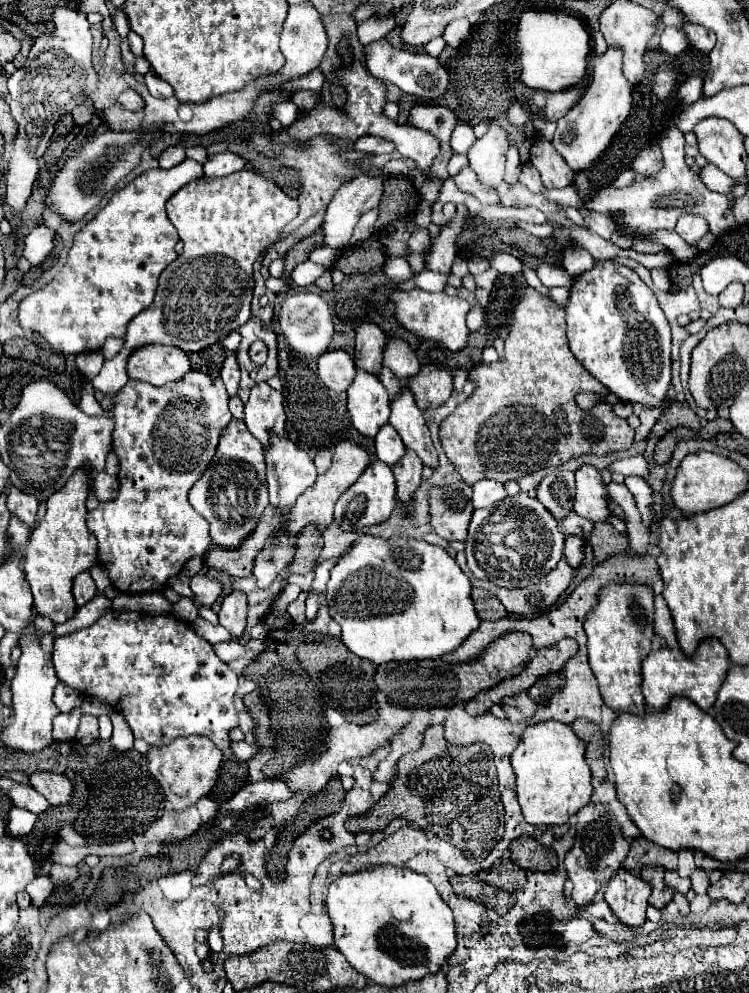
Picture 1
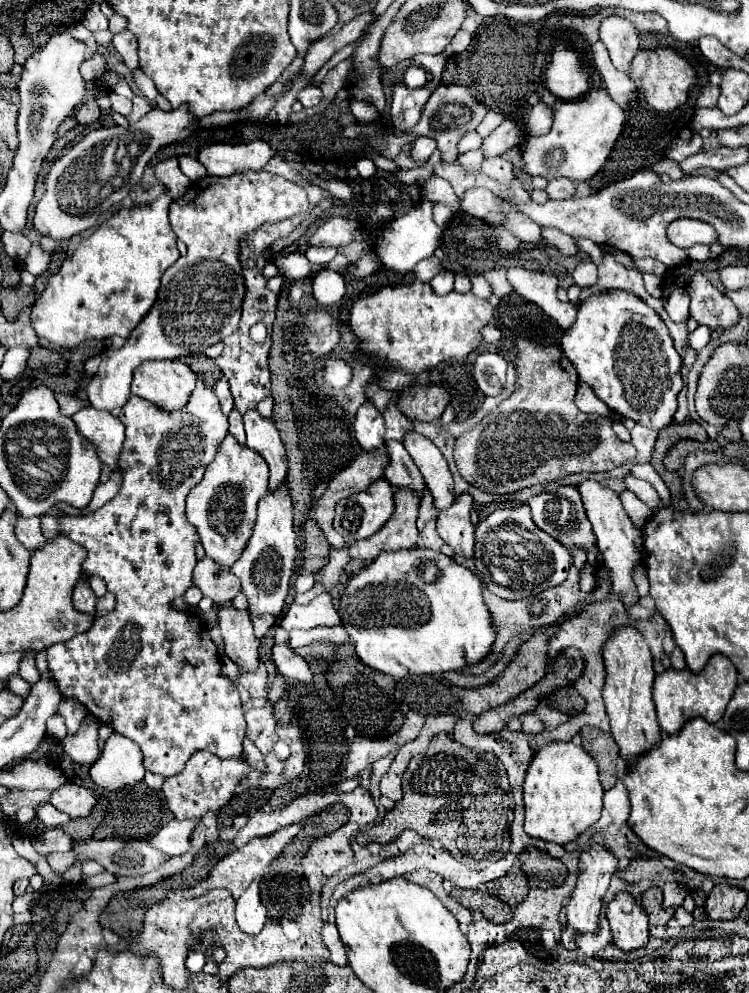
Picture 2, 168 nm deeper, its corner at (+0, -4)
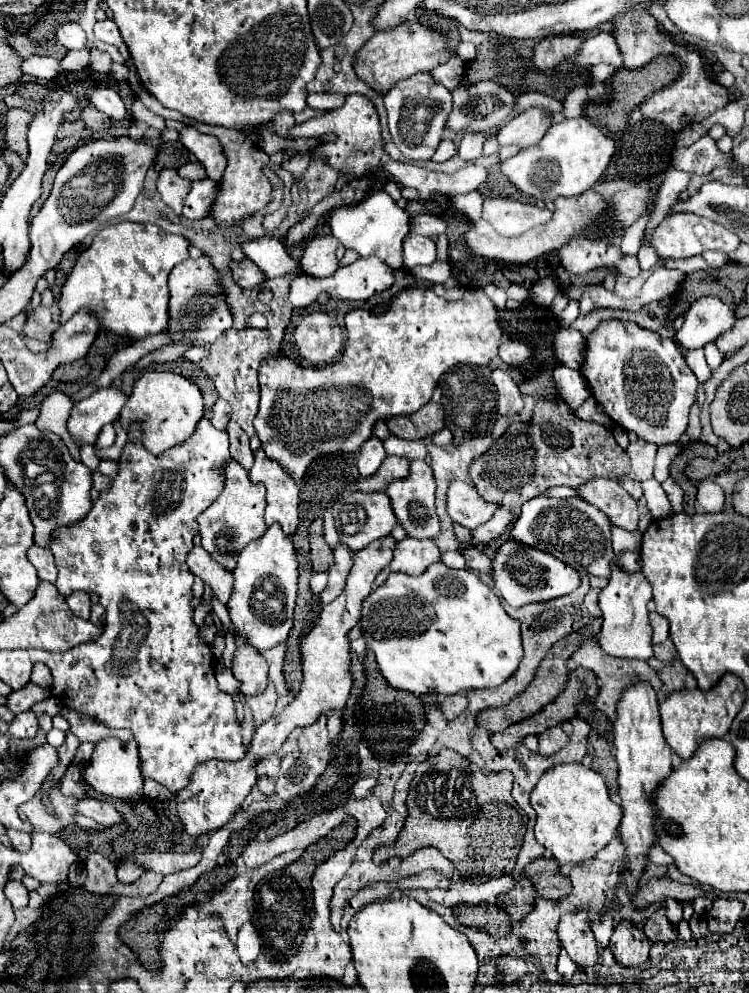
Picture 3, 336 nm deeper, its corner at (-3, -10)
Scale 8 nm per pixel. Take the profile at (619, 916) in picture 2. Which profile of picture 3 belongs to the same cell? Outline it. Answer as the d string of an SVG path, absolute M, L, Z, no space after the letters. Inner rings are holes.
M621 920L615 926L609 948L621 966L637 968L649 958L651 942L647 942L647 936L641 932L637 924L629 920Z

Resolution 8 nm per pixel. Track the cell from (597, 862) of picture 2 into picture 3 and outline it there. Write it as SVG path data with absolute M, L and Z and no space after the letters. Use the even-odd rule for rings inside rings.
M579 910L575 914L561 916L561 922L557 926L561 946L565 946L571 960L577 962L577 966L581 968L591 968L599 960L597 942L587 922L589 922L587 910Z

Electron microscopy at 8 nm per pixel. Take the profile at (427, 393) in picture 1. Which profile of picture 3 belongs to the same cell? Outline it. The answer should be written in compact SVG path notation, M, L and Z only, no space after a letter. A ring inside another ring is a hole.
M427 402L415 414L389 418L387 426L395 436L401 436L407 440L419 440L419 438L433 436L435 432L439 432L445 426L445 414L443 414L441 404Z

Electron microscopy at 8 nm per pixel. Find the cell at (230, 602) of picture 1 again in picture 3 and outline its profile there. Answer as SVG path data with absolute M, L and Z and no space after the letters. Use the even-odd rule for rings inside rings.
M239 634L235 638L235 654L231 670L237 680L241 680L241 694L261 694L267 686L267 660L261 656L259 650L255 650L249 642L243 642Z

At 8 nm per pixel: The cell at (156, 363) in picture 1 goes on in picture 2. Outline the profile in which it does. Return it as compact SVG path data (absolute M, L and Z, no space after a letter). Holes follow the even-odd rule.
M150 360L136 368L132 394L172 412L188 402L196 382L196 374L180 360Z

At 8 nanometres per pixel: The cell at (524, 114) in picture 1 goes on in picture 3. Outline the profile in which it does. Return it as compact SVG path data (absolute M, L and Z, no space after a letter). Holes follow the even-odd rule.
M578 85L573 87L568 95L562 100L563 115L566 118L578 118L583 114L583 106L588 101L588 87Z

